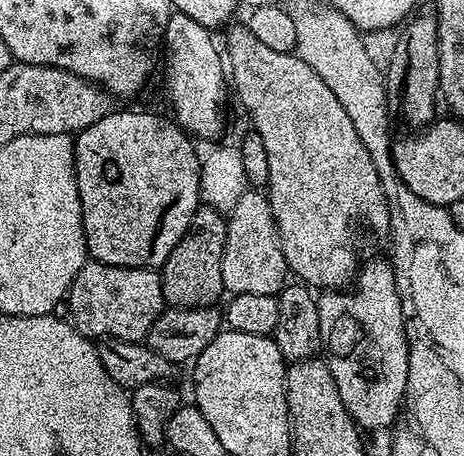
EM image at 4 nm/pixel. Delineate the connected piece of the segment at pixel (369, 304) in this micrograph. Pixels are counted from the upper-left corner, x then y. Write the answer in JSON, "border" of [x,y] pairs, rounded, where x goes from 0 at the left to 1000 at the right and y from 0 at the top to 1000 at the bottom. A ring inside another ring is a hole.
{"border":[[[834,568],[789,581],[791,575],[772,592],[769,614],[754,638],[705,638],[685,654],[703,796],[726,840],[726,857],[735,857],[735,884],[744,884],[752,910],[782,945],[834,941],[849,928],[860,895],[866,888],[871,895],[881,831],[877,728],[869,715],[864,656],[851,627],[851,592]]]}

